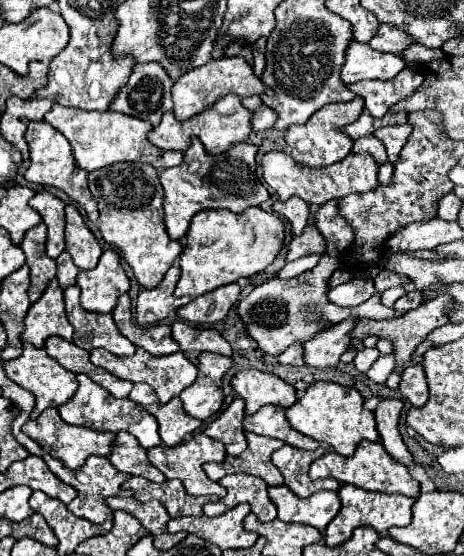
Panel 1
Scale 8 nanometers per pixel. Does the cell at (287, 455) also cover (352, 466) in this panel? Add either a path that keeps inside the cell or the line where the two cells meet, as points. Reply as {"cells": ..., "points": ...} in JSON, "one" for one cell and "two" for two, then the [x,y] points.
{"cells":"two","points":[[332,450],[325,453],[321,458],[314,460],[314,463],[310,466],[309,475],[314,480],[334,479],[340,482],[341,485]]}

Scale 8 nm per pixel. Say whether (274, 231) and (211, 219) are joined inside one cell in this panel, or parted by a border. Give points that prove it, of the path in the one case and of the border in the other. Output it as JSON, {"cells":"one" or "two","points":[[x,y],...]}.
{"cells":"one","points":[[255,248],[220,230]]}

